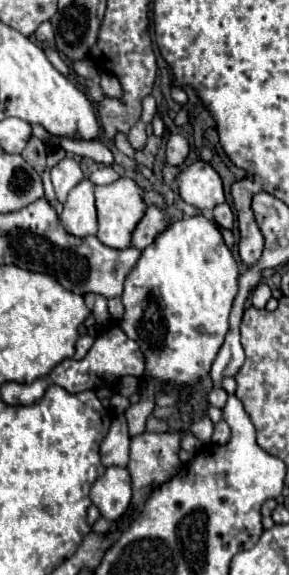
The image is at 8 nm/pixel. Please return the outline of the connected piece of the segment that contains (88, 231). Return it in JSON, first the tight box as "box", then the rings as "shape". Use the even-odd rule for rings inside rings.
{"box":[60,179,98,237],"shape":[[[84,179],[70,191],[60,221],[64,229],[74,237],[88,237],[96,233],[98,221],[94,205],[94,185],[88,179]]]}

